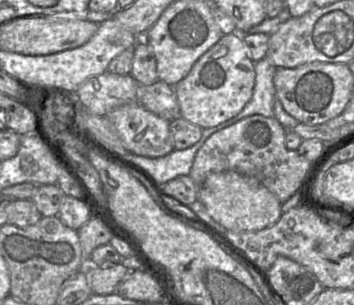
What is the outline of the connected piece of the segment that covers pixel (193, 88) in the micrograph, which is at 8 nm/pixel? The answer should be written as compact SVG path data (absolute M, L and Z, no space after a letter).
M226 34L203 54L188 75L174 86L179 116L207 129L238 115L250 101L256 79L255 61L251 58L243 35Z

